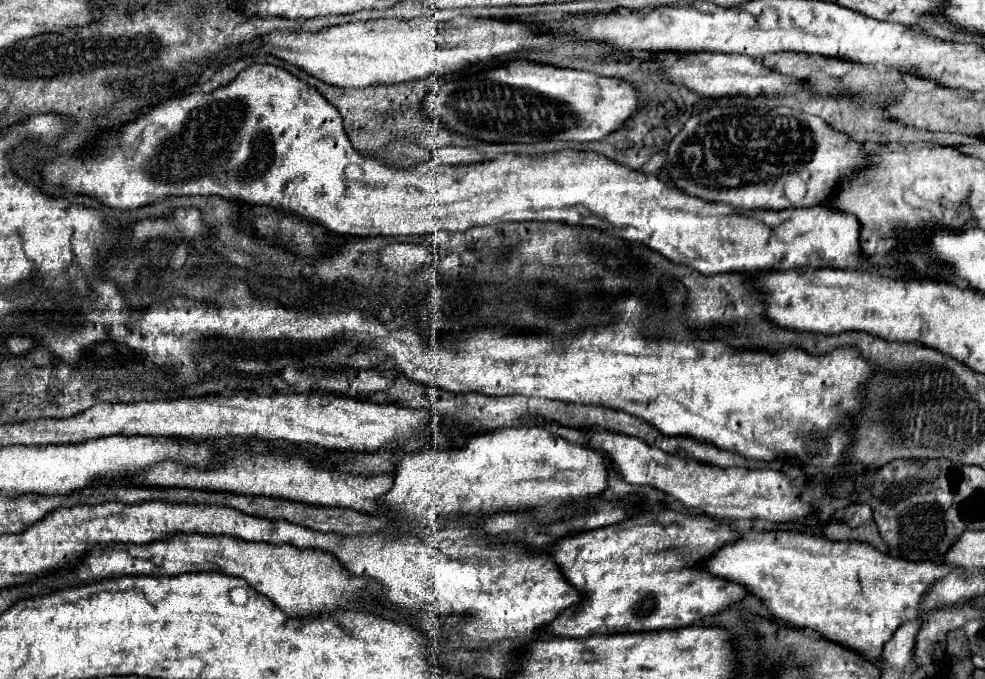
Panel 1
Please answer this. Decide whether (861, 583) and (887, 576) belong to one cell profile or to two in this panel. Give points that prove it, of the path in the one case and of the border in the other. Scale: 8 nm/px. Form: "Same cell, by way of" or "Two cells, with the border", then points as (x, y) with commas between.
Same cell, by way of (870, 572)

